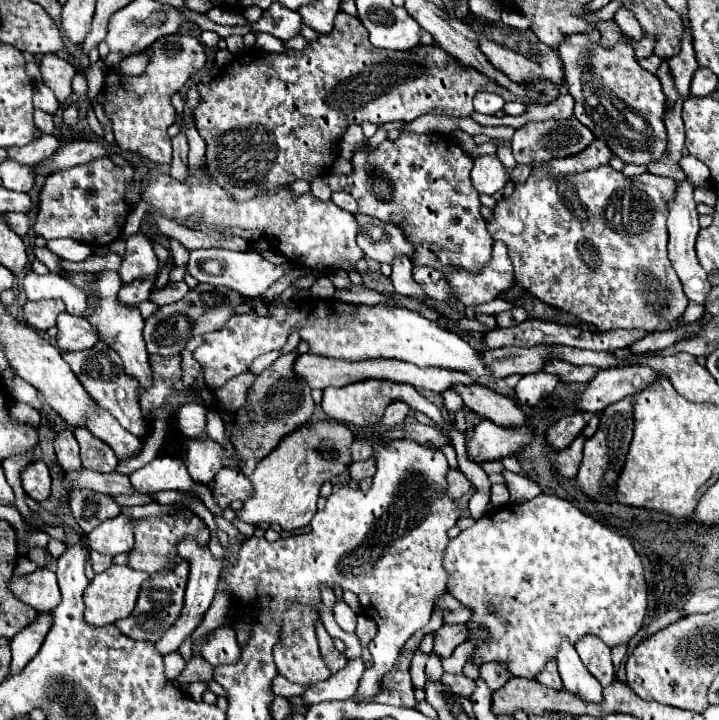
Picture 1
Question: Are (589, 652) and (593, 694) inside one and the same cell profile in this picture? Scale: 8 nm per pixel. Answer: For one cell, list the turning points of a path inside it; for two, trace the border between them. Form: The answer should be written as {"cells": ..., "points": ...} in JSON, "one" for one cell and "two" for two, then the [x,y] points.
{"cells":"two","points":[[574,644],[583,665],[601,683],[603,688]]}

